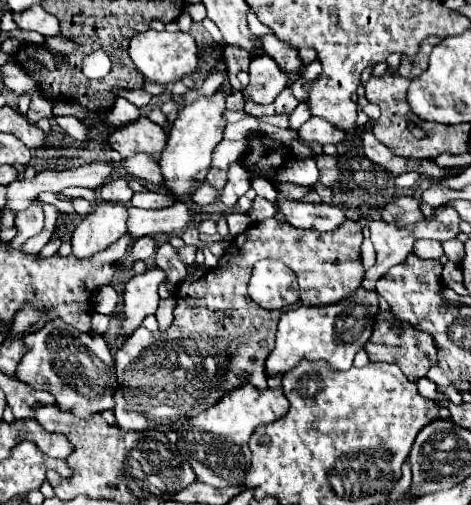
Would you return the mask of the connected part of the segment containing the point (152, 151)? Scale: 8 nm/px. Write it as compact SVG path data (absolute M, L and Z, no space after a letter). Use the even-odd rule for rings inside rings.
M142 117L136 123L124 129L110 131L106 135L106 143L112 149L116 149L124 159L136 153L148 153L154 161L160 161L166 141L168 141L168 133L160 125L152 123L148 117Z

